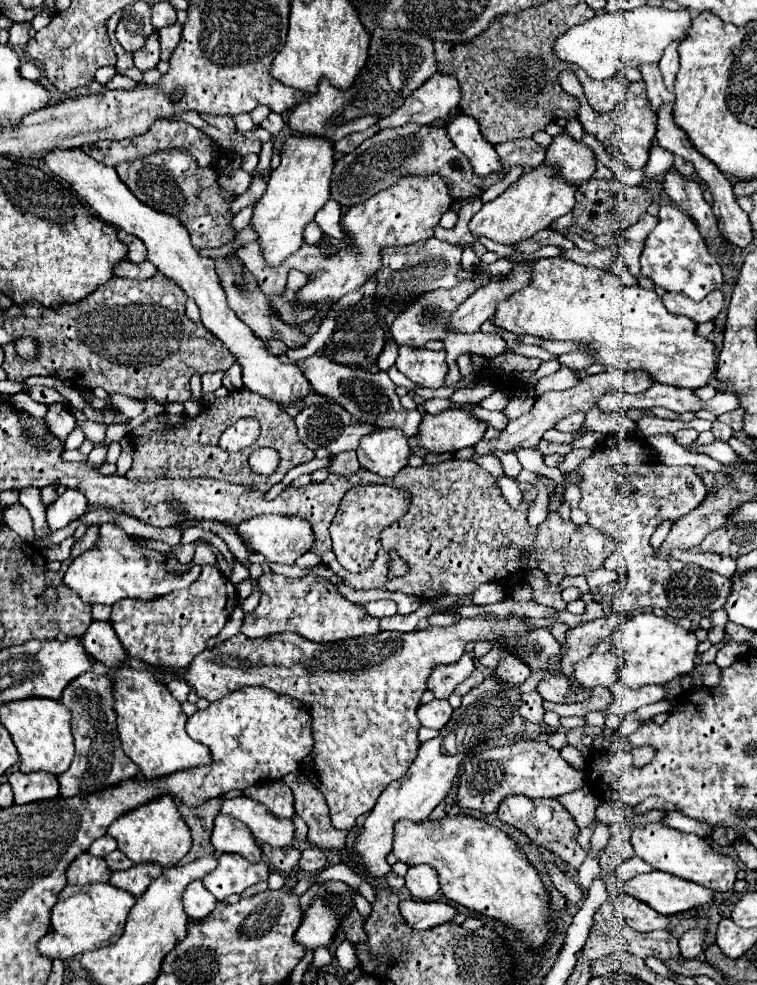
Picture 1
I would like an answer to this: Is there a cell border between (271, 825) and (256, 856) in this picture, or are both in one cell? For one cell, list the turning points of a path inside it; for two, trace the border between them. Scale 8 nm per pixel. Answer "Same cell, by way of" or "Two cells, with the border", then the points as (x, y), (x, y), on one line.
Two cells, with the border (221, 813), (240, 820), (242, 824), (245, 824), (250, 829), (252, 836), (259, 843)

